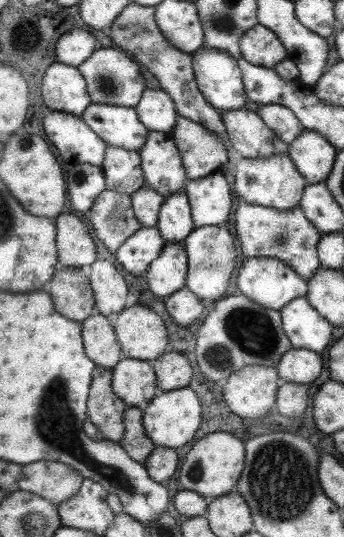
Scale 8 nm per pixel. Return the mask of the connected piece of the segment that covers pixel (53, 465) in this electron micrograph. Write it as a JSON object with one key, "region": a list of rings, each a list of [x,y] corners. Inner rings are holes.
{"region":[[[38,460],[21,465],[17,484],[20,490],[49,500],[55,506],[78,492],[82,476],[60,462]]]}

